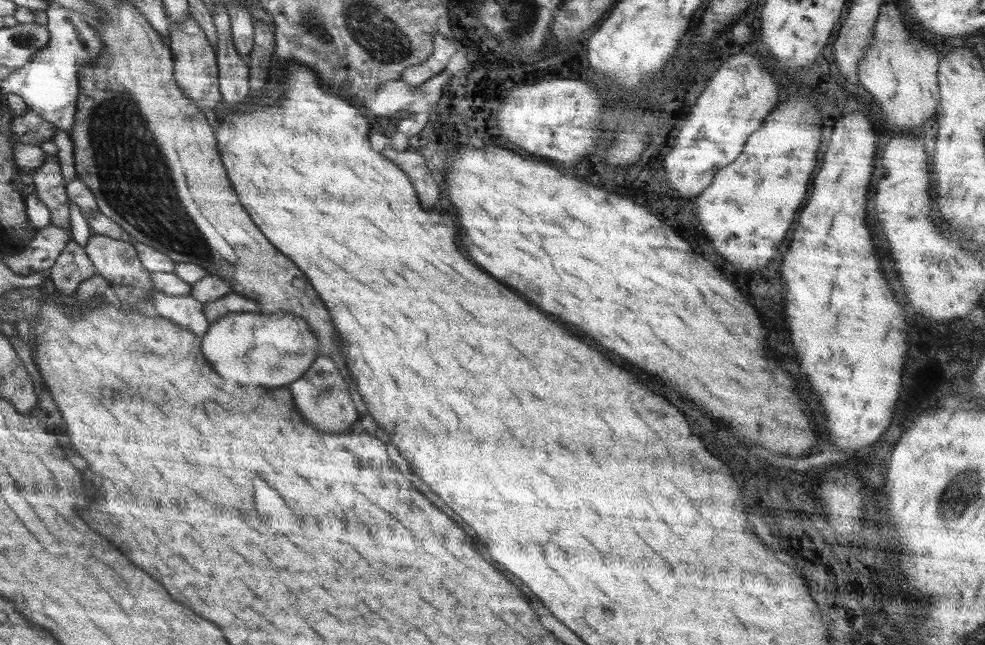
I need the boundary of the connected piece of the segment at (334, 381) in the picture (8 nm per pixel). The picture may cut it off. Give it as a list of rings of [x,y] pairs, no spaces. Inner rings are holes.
[[[318,356],[308,370],[290,383],[294,404],[300,410],[306,424],[316,430],[328,433],[346,433],[354,430],[354,423],[358,420],[358,402],[352,393],[348,379],[340,373],[336,363],[328,356]]]

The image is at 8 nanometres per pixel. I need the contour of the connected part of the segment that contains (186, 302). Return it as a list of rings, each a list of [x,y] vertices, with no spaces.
[[[152,291],[150,303],[160,317],[167,318],[182,328],[190,328],[196,334],[204,334],[209,322],[203,313],[203,303],[188,295],[170,296],[162,291]]]

